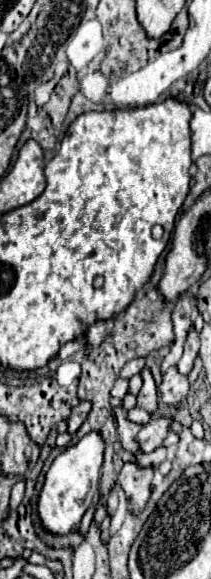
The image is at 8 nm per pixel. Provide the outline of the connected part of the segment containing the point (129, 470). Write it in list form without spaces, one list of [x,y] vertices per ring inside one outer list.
[[[124,464],[118,476],[126,496],[130,498],[132,512],[142,512],[144,504],[150,498],[150,482],[152,482],[152,468],[138,468],[136,464]]]

